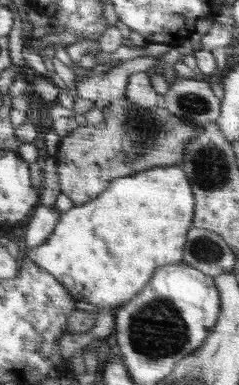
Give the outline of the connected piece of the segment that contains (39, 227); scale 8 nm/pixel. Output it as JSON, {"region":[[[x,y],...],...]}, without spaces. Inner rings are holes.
{"region":[[[41,204],[40,207],[37,207],[33,212],[32,219],[29,219],[25,224],[23,249],[38,247],[51,238],[60,215],[59,210],[57,212],[46,205]]]}

